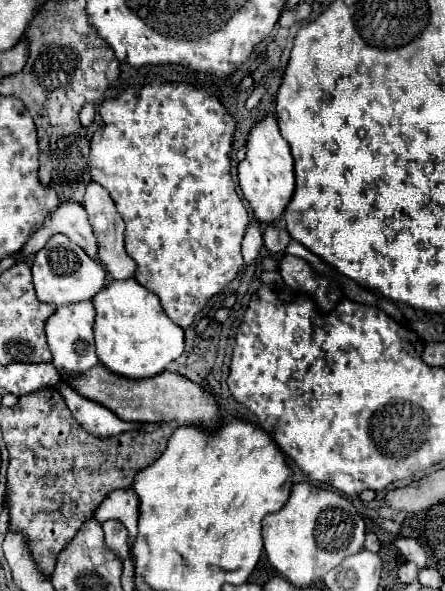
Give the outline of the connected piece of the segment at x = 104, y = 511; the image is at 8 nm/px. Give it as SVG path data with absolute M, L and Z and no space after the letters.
M113 490L105 500L103 504L97 508L95 512L95 518L103 524L105 520L119 520L125 524L125 528L129 530L128 546L131 548L135 540L135 528L137 528L137 500L135 500L135 494L129 490Z

